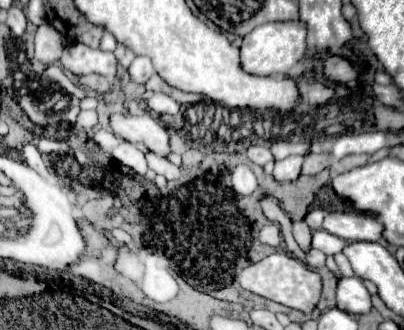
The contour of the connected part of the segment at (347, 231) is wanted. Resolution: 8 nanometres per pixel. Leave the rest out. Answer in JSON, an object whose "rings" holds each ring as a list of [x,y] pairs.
{"rings":[[[334,211],[326,213],[322,229],[344,239],[344,241],[380,241],[382,239],[382,225],[366,215]]]}

